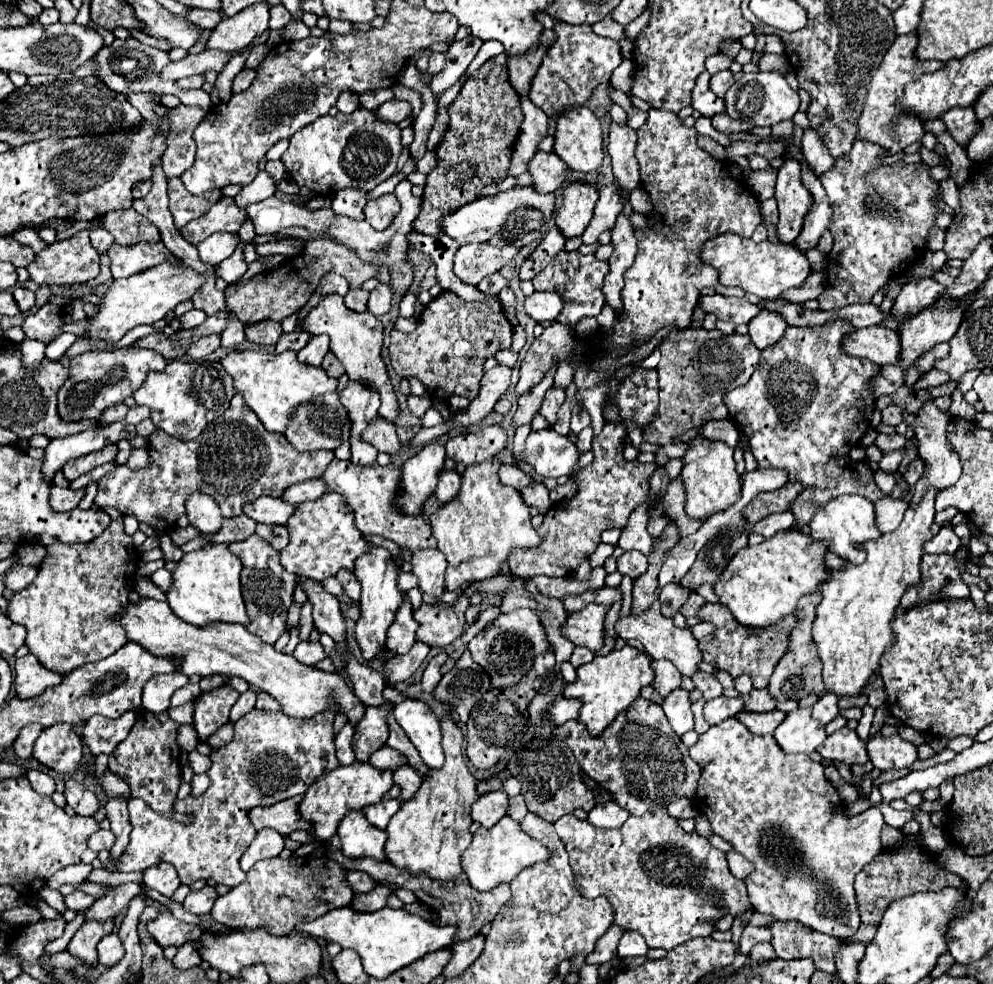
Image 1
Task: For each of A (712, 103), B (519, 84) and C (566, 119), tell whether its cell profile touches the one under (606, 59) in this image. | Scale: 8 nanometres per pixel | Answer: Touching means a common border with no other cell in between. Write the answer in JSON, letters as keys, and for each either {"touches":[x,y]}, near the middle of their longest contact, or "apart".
{"A":"apart","B":{"touches":[536,72]},"C":{"touches":[571,107]}}

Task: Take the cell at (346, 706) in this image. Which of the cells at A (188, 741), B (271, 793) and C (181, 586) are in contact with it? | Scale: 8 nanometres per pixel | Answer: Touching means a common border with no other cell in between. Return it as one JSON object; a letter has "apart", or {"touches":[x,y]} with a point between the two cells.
{"A":"apart","B":{"touches":[312,716]},"C":{"touches":[200,625]}}

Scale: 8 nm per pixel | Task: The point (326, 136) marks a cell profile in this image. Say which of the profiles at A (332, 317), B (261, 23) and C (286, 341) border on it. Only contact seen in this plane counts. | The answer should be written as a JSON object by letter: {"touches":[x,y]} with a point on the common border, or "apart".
{"A":"apart","B":"apart","C":"apart"}

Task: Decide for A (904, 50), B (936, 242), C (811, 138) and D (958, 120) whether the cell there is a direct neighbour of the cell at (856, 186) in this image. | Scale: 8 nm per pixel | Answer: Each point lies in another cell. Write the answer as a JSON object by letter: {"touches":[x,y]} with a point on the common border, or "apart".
{"A":{"touches":[872,142]},"B":{"touches":[927,236]},"C":{"touches":[828,170]},"D":"apart"}

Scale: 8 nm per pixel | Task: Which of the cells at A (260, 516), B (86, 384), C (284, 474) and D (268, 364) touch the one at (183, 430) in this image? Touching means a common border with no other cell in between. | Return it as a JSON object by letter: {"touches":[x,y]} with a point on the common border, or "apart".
{"A":"apart","B":{"touches":[147,375]},"C":{"touches":[201,431]},"D":{"touches":[228,375]}}

